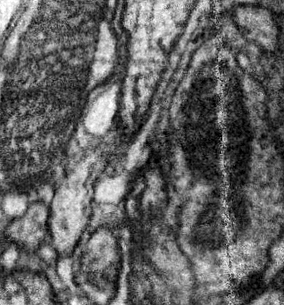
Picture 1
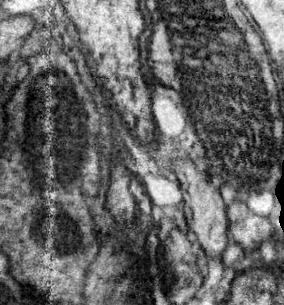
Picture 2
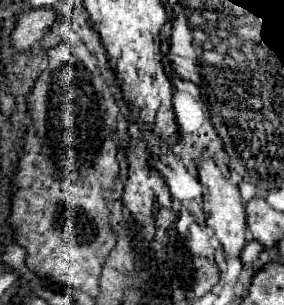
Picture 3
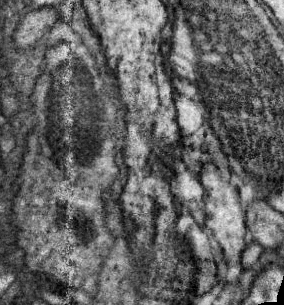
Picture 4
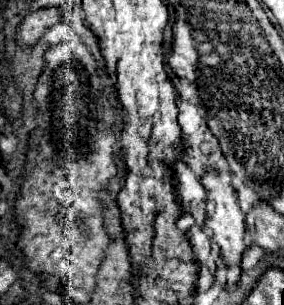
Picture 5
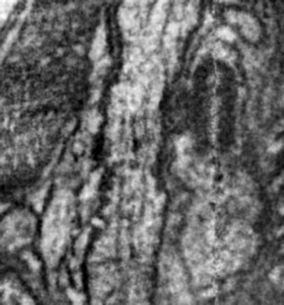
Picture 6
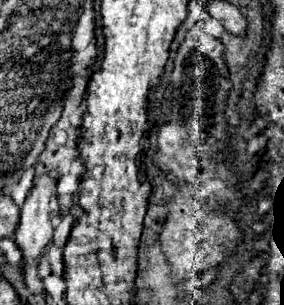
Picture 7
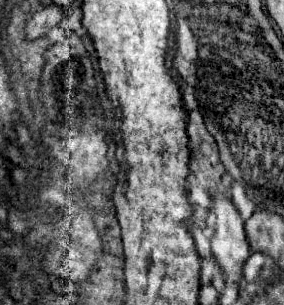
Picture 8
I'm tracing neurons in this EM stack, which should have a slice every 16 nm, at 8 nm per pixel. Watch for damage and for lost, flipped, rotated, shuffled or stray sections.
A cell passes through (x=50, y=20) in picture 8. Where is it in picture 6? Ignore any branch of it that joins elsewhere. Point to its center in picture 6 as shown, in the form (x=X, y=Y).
(x=248, y=28)

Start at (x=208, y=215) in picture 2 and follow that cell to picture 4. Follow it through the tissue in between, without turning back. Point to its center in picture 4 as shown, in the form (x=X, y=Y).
(x=224, y=214)

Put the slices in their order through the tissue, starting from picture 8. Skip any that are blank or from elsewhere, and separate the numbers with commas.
8, 7, 6, 5, 4, 3, 2, 1

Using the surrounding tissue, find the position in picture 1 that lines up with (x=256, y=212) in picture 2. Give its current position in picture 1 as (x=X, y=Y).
(x=19, y=216)

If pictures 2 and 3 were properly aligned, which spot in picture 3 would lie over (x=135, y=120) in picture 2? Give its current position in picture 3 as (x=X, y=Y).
(x=155, y=113)

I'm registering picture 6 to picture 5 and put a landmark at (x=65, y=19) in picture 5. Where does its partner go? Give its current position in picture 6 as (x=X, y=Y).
(x=218, y=19)

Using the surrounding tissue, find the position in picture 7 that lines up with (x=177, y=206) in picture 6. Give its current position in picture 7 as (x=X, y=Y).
(x=158, y=198)

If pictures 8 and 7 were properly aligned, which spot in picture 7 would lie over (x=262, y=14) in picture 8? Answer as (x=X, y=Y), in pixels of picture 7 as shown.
(x=7, y=2)

